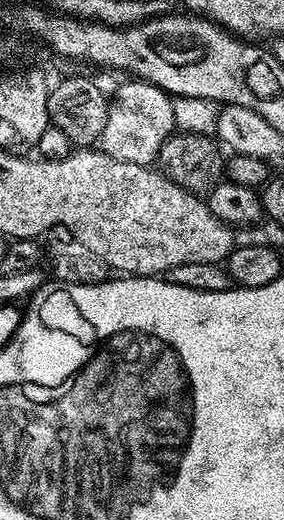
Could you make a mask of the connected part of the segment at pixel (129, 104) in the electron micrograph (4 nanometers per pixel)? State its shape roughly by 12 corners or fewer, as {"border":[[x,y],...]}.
{"border":[[139,79],[111,98],[99,148],[151,166],[176,129],[172,97]]}

